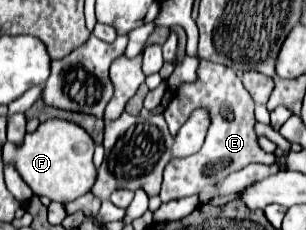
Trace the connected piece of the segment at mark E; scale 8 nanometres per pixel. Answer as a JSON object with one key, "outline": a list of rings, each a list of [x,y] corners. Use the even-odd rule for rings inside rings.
{"outline":[[[205,60],[199,62],[199,80],[193,84],[183,84],[177,90],[171,104],[167,106],[167,110],[163,112],[163,116],[167,118],[171,136],[175,136],[179,128],[189,120],[191,112],[197,108],[209,110],[209,116],[211,116],[209,136],[205,136],[201,152],[189,158],[181,158],[181,160],[174,158],[167,164],[159,193],[163,202],[199,194],[205,186],[221,182],[231,172],[241,170],[251,162],[261,162],[261,164],[275,162],[275,154],[263,152],[257,144],[257,136],[253,130],[255,102],[249,98],[249,92],[245,90],[245,86],[241,84],[241,80],[237,78],[233,70],[229,70],[227,66],[215,64],[215,62],[205,62]]]}

